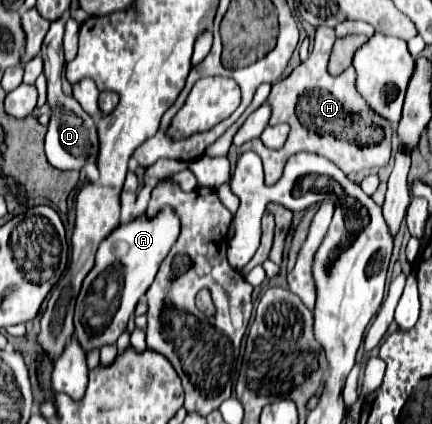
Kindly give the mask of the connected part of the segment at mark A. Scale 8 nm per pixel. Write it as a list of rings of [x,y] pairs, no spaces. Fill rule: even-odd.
[[[164,208],[152,220],[138,218],[118,226],[100,244],[96,254],[96,266],[86,276],[76,300],[76,314],[74,314],[76,340],[80,342],[84,352],[102,348],[106,344],[114,344],[120,338],[120,334],[128,326],[130,316],[134,314],[140,296],[146,294],[146,290],[150,288],[160,262],[170,252],[178,234],[180,234],[178,216],[170,208]],[[98,278],[100,278],[100,286],[94,288],[94,282]]]

